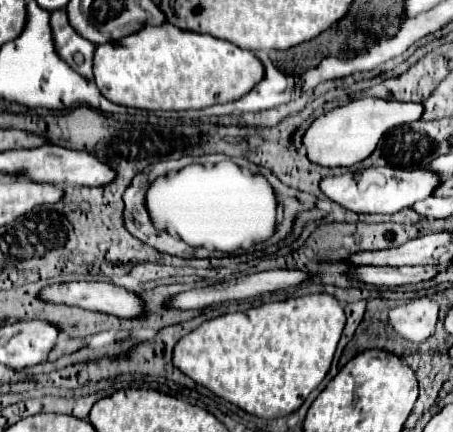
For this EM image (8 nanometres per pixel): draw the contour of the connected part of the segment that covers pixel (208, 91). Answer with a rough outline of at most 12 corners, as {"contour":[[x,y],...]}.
{"contour":[[170,23],[96,47],[118,105],[204,109],[264,79],[246,49]]}

